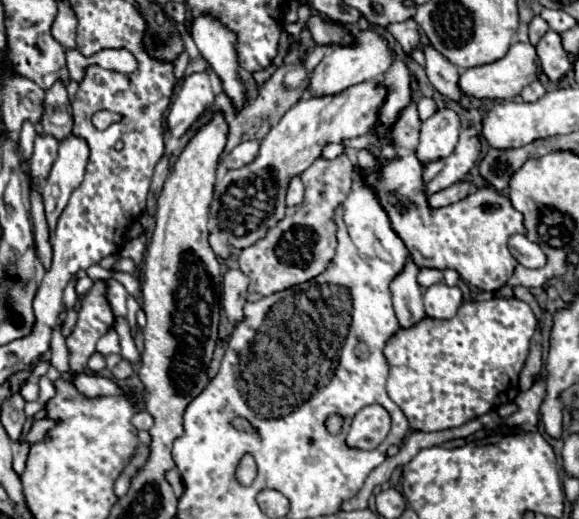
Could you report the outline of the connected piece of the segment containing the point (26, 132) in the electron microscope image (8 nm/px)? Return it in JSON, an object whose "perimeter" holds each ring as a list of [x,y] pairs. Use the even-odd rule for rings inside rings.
{"perimeter":[[[24,122],[22,132],[20,132],[20,148],[22,148],[22,162],[24,162],[24,164],[28,164],[28,162],[30,162],[32,146],[34,146],[34,138],[36,138],[34,126],[32,126],[30,122]]]}

